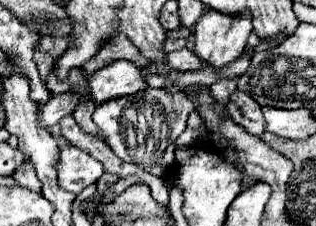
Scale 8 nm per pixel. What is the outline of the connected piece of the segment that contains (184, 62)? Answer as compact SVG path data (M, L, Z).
M181 49L181 51L173 51L167 55L167 61L173 69L177 71L197 71L199 67L203 67L203 63L199 63L199 55L195 55L191 49Z

